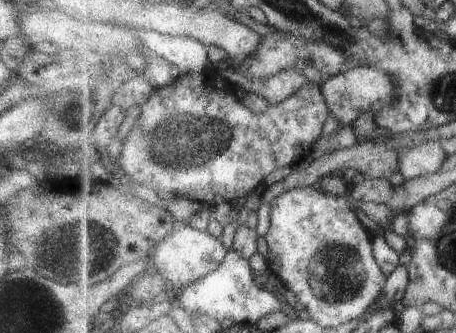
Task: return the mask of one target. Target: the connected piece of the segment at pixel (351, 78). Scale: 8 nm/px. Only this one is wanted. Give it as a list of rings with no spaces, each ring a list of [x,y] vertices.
[[[357,67],[357,69],[351,69],[349,73],[337,75],[335,79],[327,81],[322,87],[322,93],[325,93],[326,101],[330,105],[330,111],[333,114],[333,126],[350,125],[352,127],[352,124],[361,117],[363,111],[381,109],[389,99],[393,99],[395,83],[387,73],[383,73],[378,68]]]

